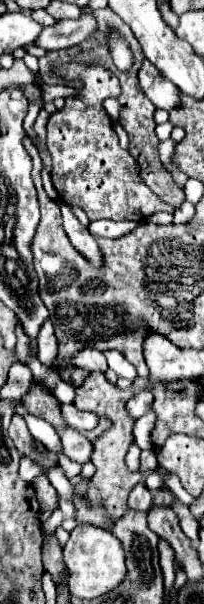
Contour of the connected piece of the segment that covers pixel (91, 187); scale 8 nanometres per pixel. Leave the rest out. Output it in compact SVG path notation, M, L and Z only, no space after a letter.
M63 64L55 68L58 76L66 80L82 80L84 88L78 92L76 98L66 98L66 106L50 116L48 120L48 150L54 158L54 188L62 196L62 200L70 206L82 208L90 220L100 218L112 218L112 220L134 220L142 222L146 216L152 216L156 212L174 212L172 206L158 200L158 196L140 180L136 160L120 148L118 136L112 128L112 120L106 114L102 103L110 96L110 88L116 86L118 94L118 78L102 66L82 66L82 64Z

